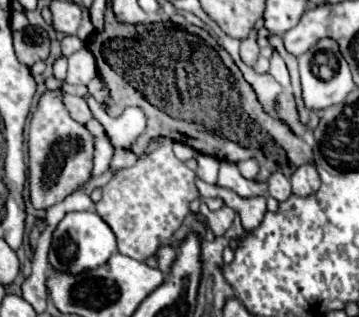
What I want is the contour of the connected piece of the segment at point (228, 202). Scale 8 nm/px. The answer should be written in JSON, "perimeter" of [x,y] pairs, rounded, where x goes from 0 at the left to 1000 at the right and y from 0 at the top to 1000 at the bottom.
{"perimeter":[[[607,590],[602,596],[602,621],[624,634],[630,653],[646,653],[669,672],[674,685],[674,710],[680,722],[713,722],[713,710],[730,703],[735,678],[741,678],[741,628],[735,621],[702,621],[702,634],[680,634],[674,621],[657,621],[657,609],[646,609],[641,596]]]}

